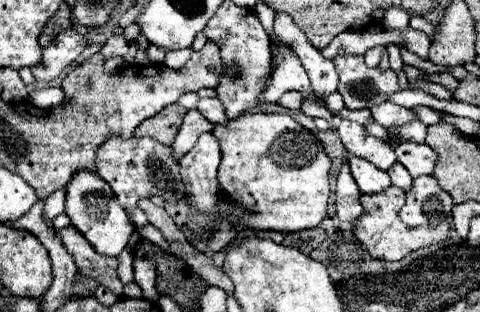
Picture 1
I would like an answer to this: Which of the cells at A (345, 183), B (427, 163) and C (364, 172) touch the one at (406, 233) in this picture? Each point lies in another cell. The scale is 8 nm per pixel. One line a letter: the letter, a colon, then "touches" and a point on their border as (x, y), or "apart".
A: touches (361, 206)
B: apart
C: touches (377, 191)

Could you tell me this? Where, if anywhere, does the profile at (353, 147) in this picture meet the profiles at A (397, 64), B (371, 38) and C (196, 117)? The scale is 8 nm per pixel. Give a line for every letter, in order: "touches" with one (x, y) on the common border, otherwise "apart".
A: apart
B: apart
C: apart

